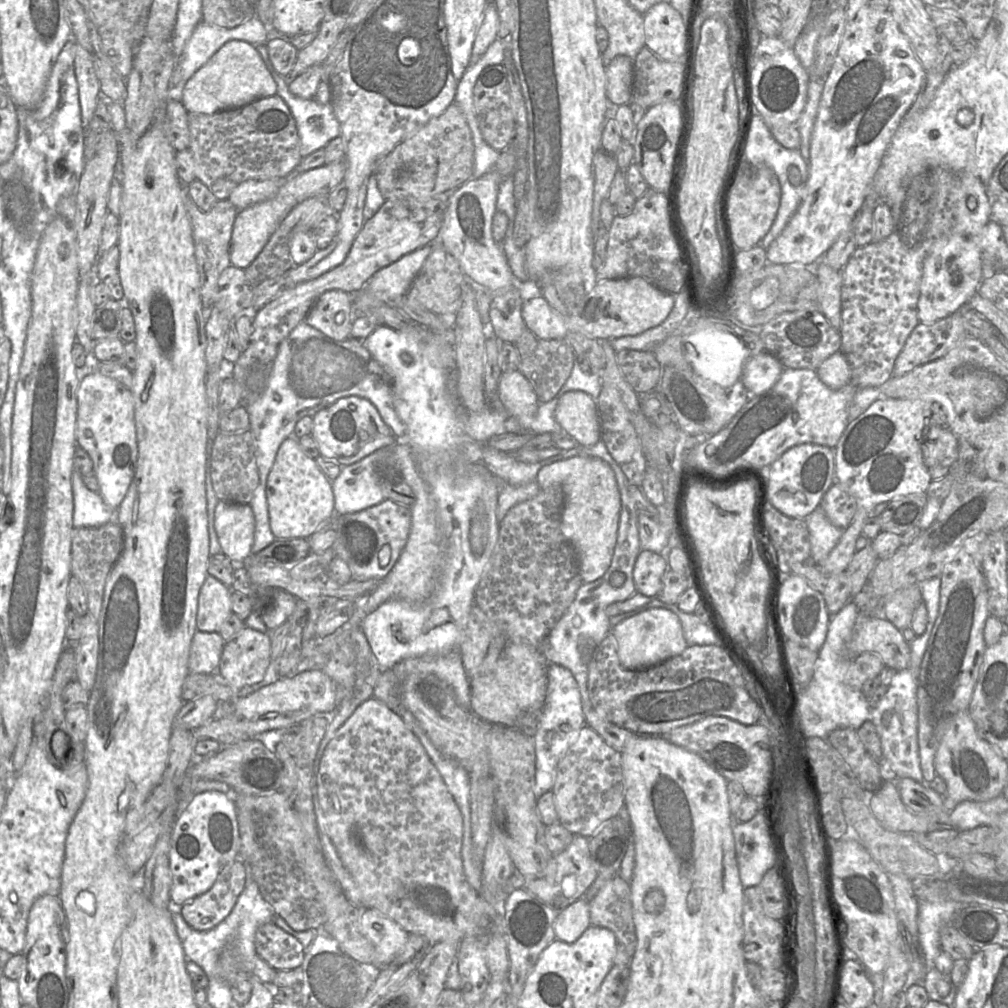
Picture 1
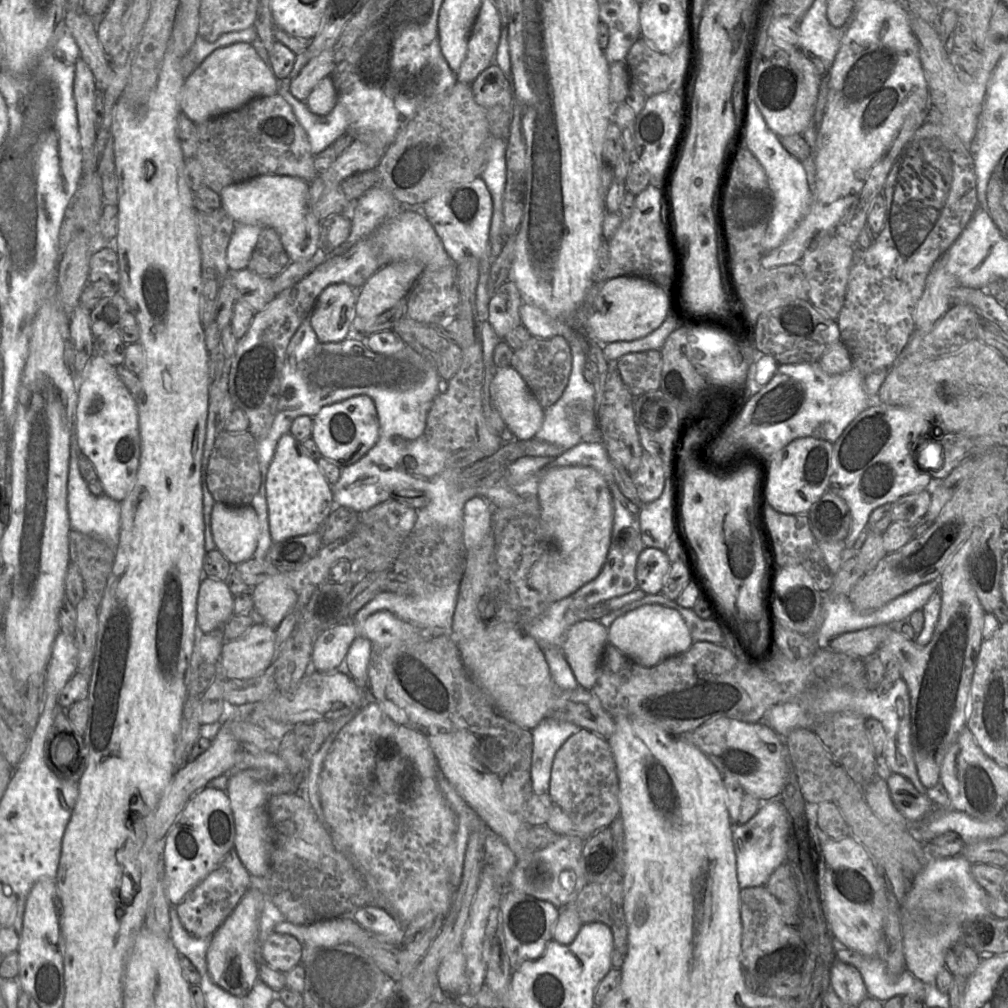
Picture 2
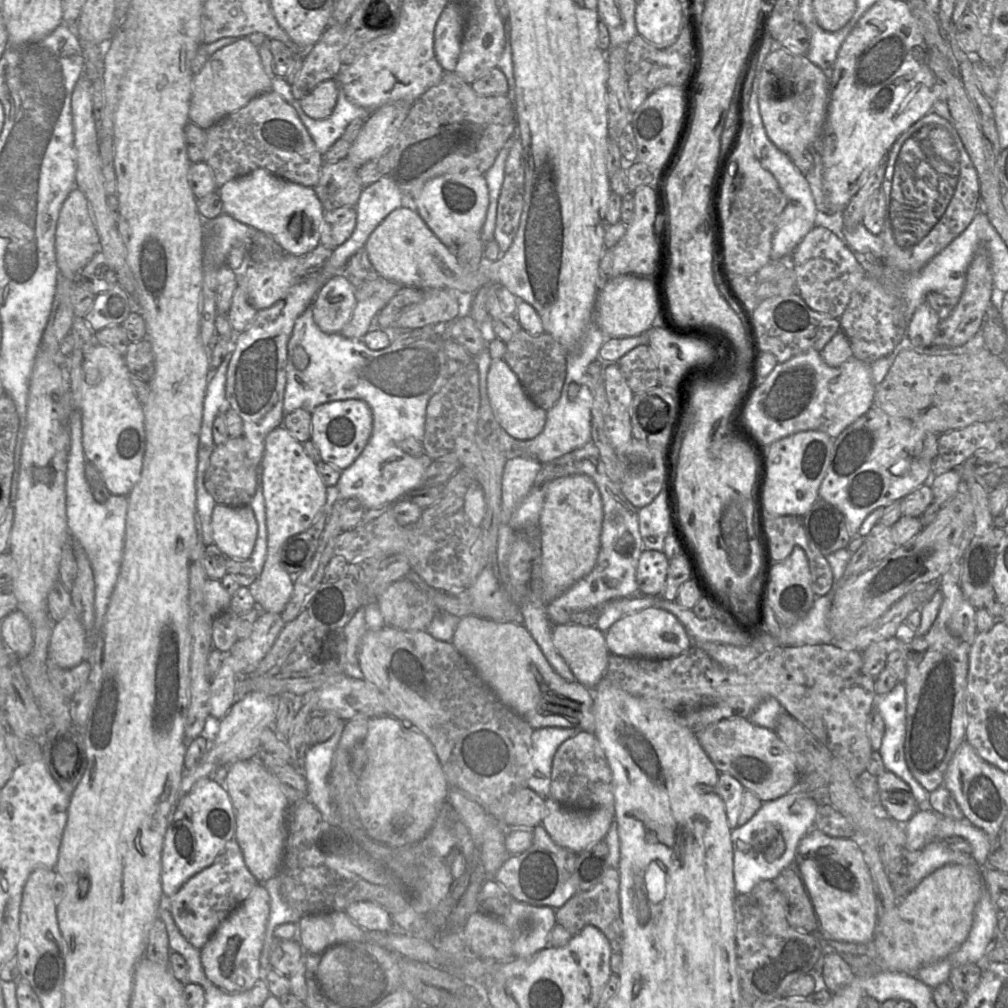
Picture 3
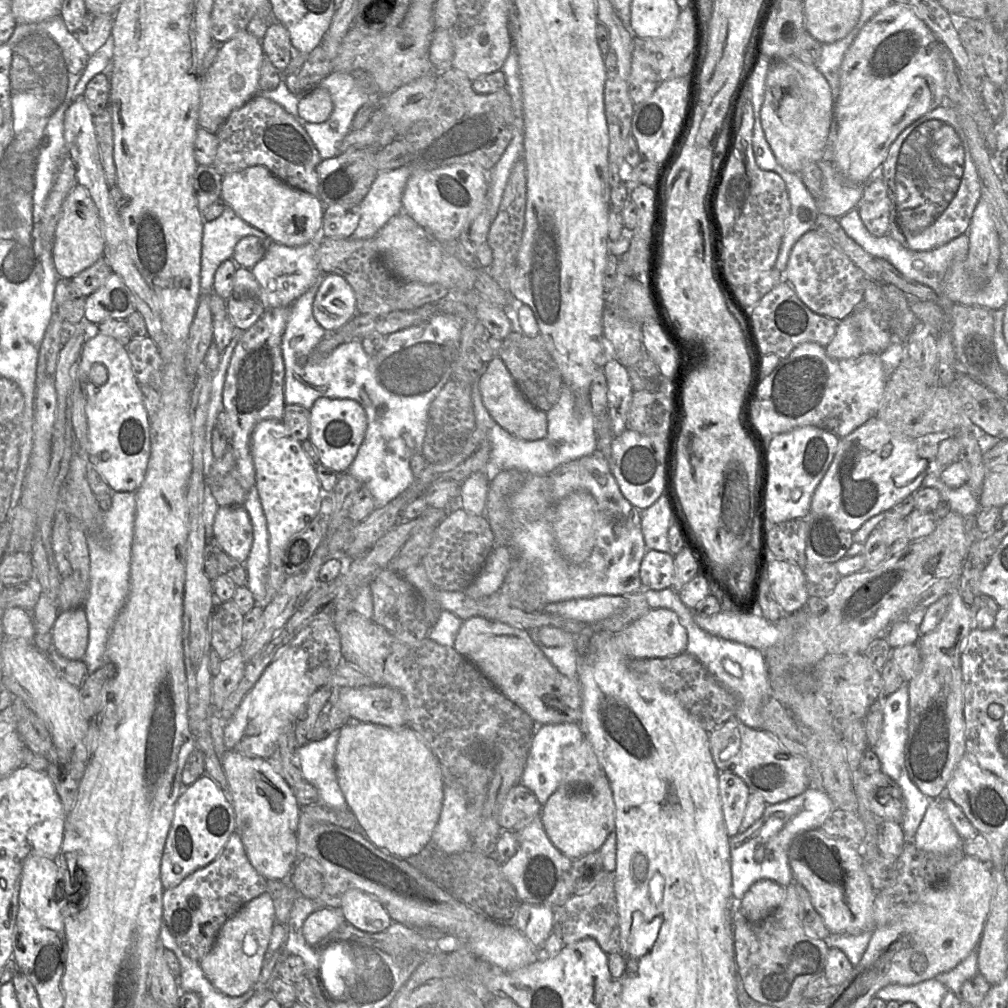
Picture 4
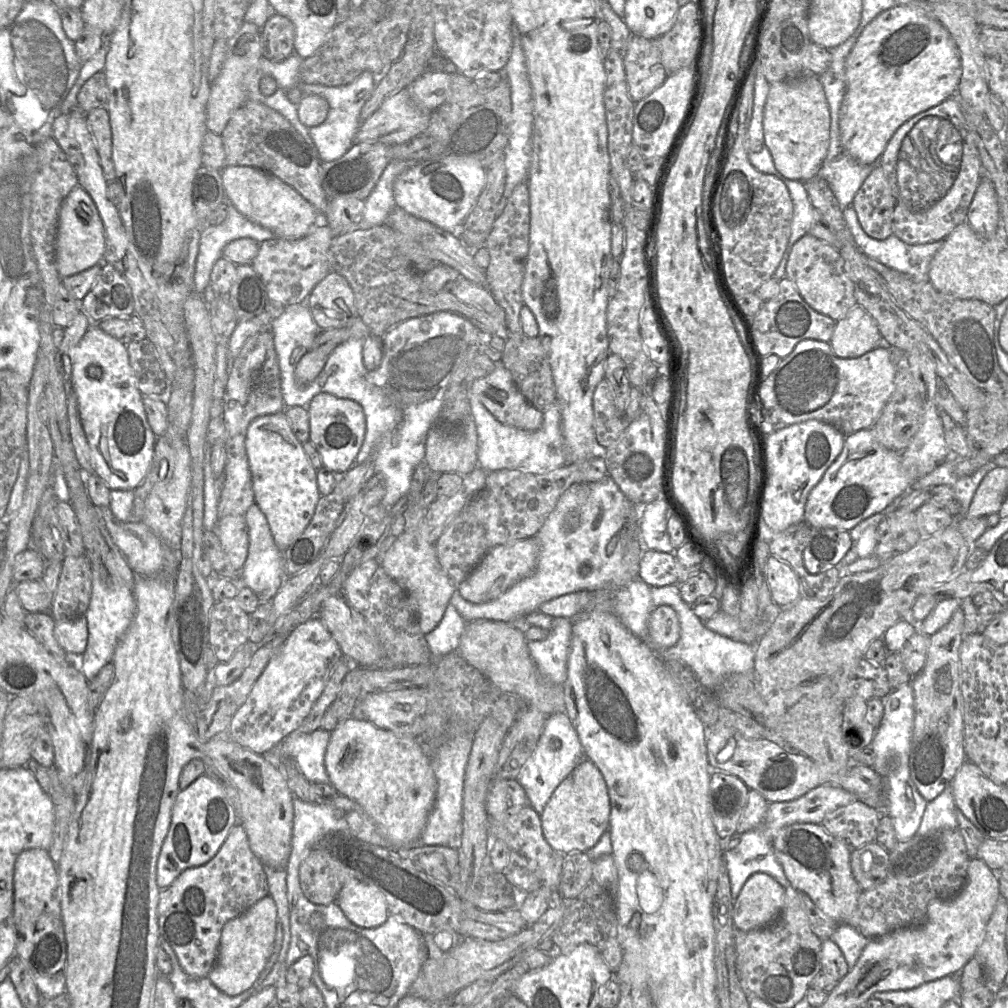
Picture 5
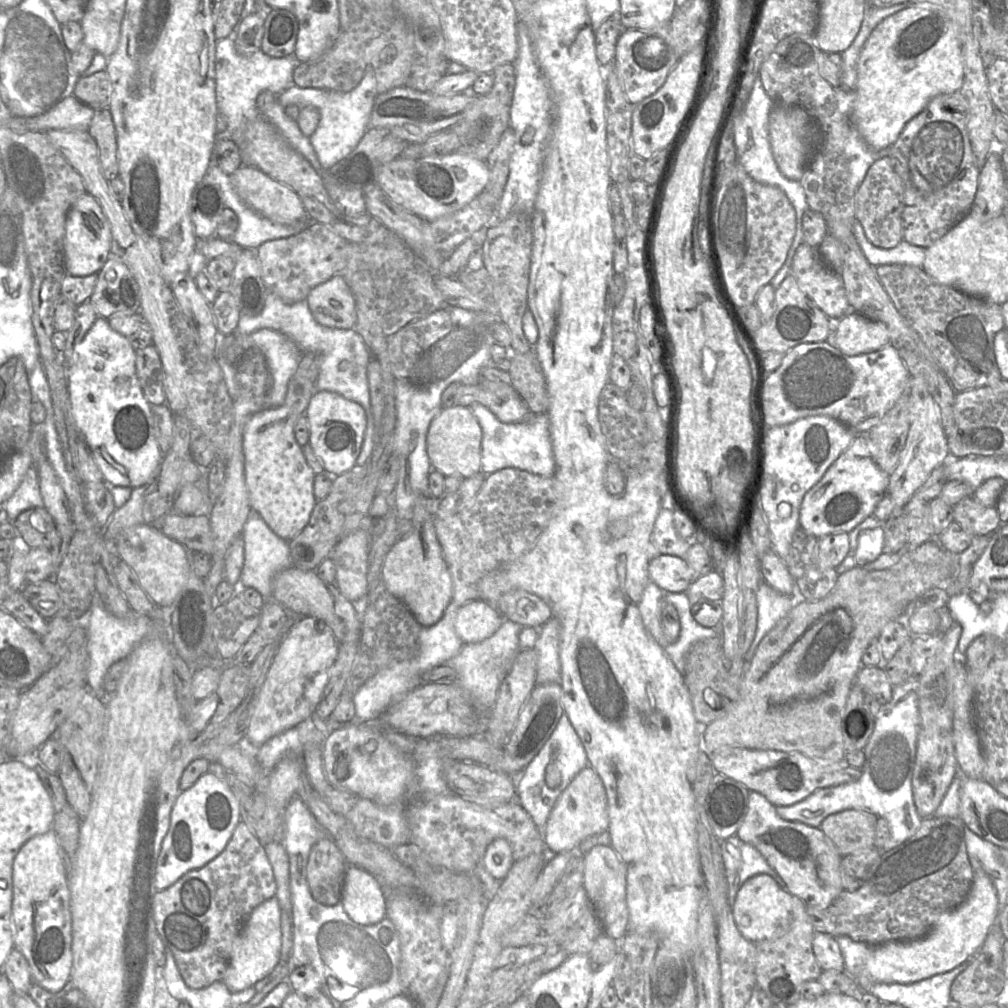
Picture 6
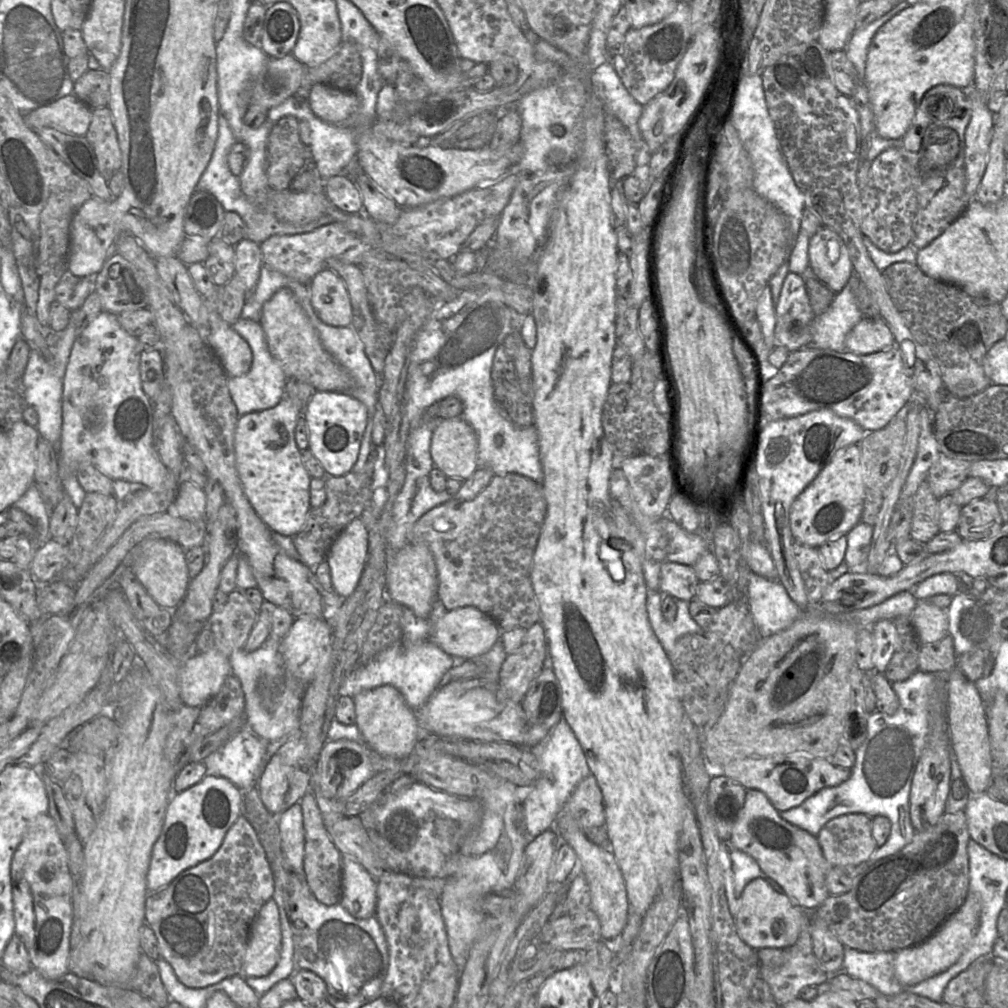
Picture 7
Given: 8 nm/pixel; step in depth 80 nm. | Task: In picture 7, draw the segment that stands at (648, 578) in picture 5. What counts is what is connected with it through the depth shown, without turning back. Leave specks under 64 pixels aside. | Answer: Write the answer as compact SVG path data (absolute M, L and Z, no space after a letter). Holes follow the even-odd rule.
M666 560L661 565L659 590L674 598L691 601L696 597L699 579L693 566Z

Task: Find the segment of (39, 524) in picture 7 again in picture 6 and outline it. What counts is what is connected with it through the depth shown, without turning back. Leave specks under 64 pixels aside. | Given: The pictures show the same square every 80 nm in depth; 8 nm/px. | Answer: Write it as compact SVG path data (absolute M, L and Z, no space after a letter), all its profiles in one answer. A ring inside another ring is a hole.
M32 466L13 495L4 503L4 509L9 521L14 521L23 511L42 507L44 502L40 494L37 467Z

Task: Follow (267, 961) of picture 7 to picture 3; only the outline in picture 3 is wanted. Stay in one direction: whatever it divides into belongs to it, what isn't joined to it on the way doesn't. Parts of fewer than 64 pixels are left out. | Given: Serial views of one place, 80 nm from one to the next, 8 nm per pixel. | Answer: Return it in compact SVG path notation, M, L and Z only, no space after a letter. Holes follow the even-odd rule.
M257 884L248 897L217 927L201 949L201 963L207 978L229 993L250 991L261 978L260 956L270 914L270 896Z

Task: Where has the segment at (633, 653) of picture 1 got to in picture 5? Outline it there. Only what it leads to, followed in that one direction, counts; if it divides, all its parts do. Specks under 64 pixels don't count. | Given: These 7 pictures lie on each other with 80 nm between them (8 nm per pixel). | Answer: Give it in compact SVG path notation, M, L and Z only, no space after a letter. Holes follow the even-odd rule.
M668 605L655 607L648 619L648 644L653 650L674 646L681 634L676 611Z

